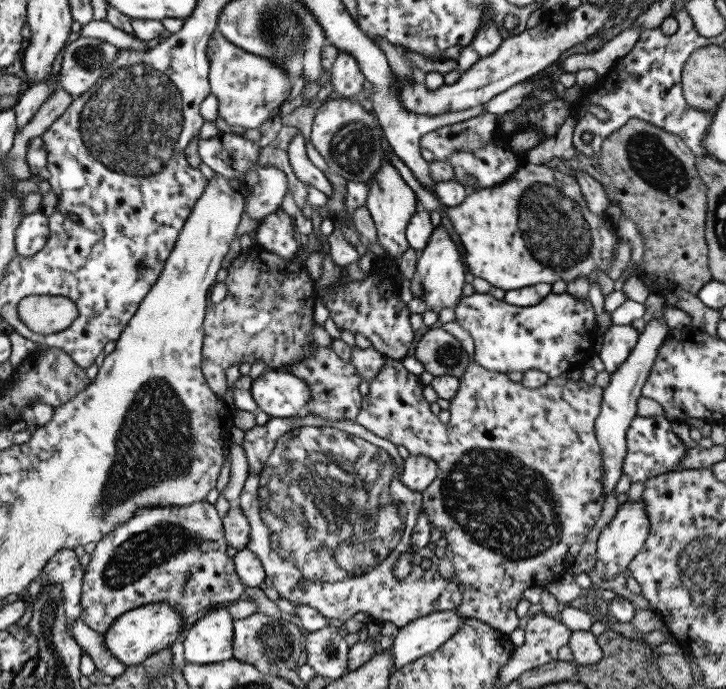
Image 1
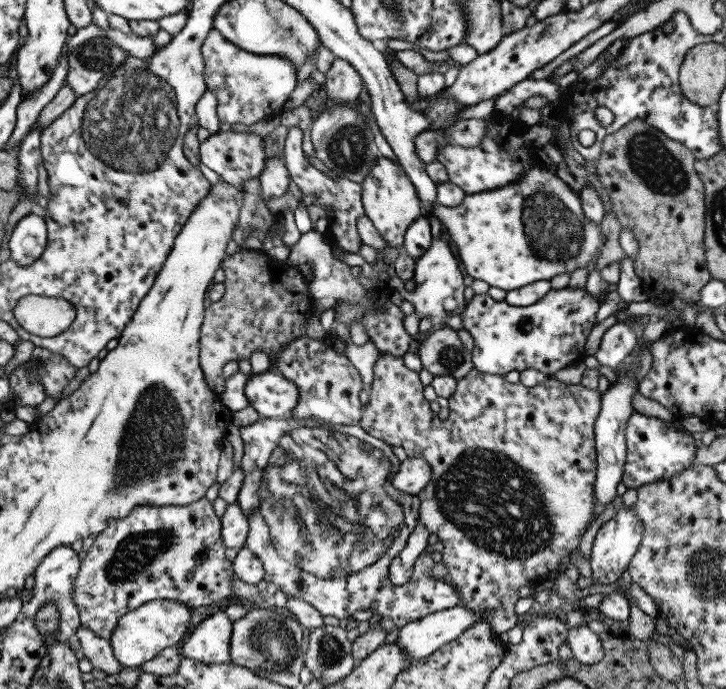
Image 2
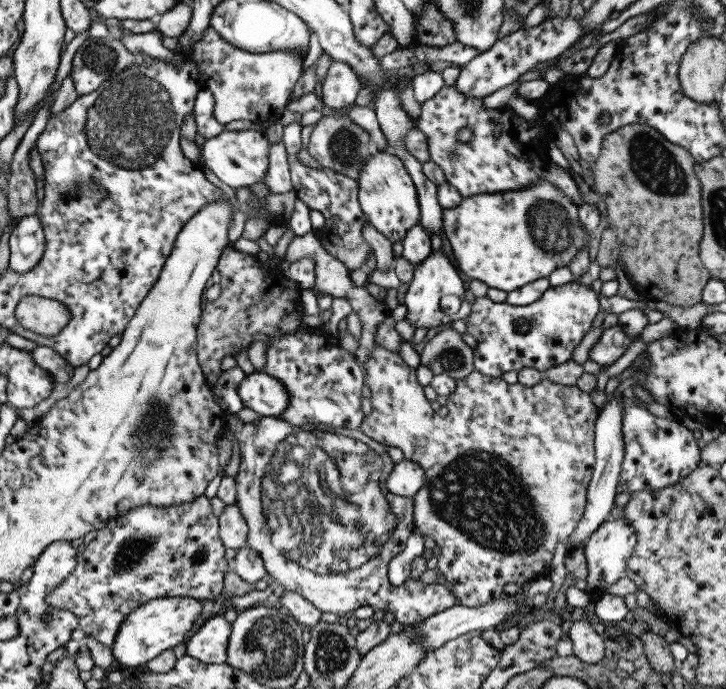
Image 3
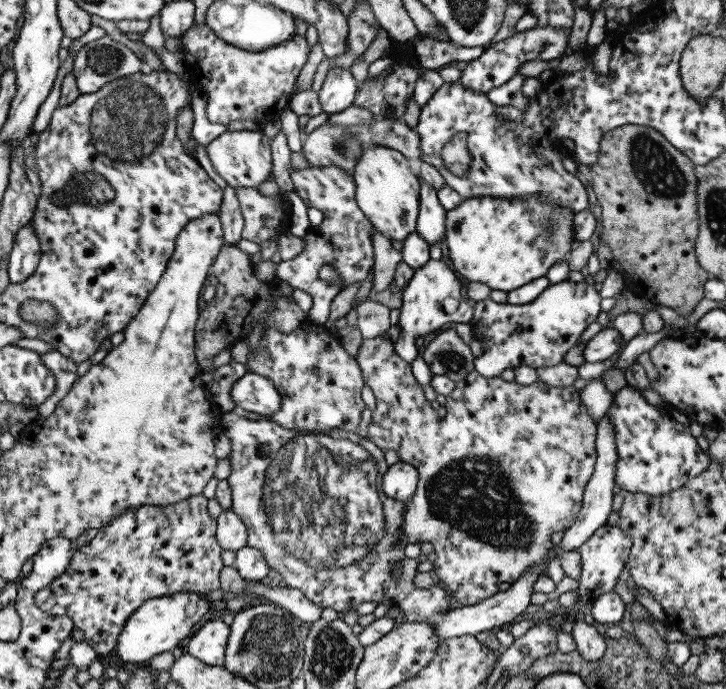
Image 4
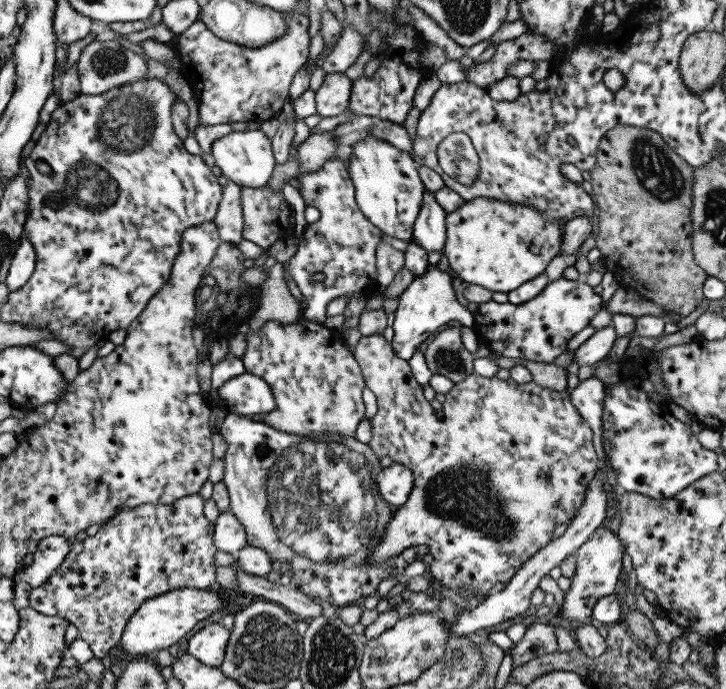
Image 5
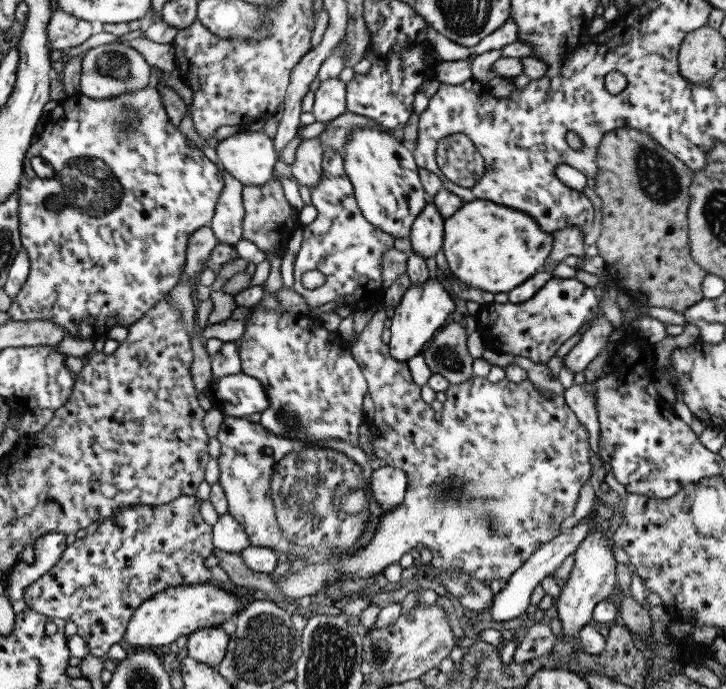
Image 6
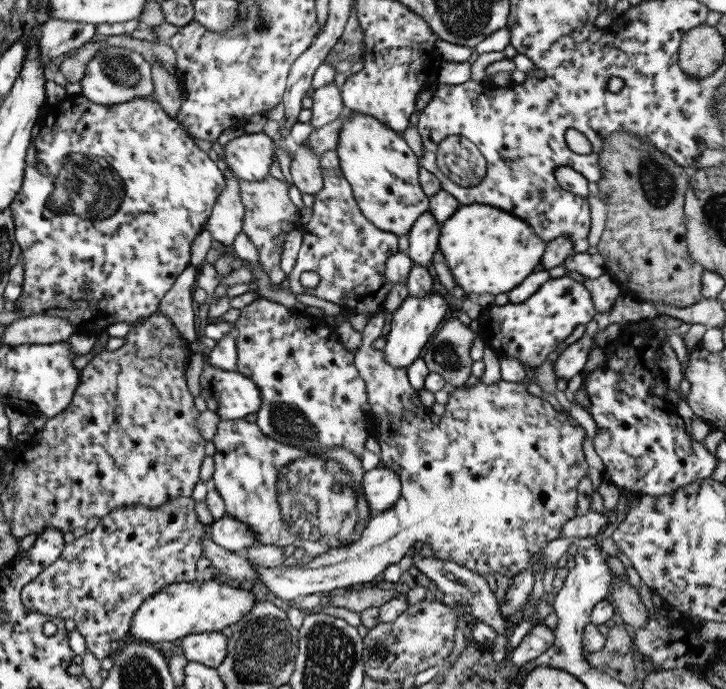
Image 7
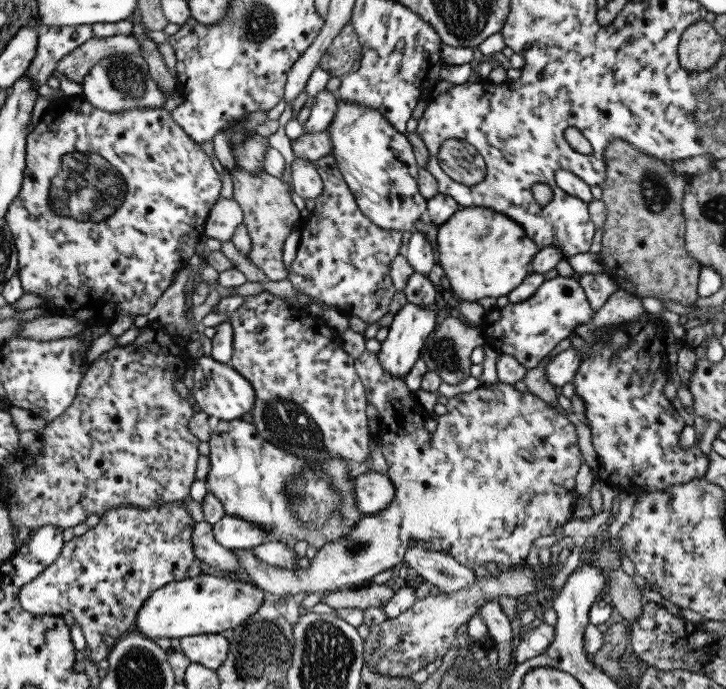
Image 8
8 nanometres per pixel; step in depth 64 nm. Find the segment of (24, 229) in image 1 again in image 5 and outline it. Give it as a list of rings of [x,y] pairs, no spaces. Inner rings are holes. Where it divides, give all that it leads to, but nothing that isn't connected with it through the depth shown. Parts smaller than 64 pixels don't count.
[[[22,235],[20,243],[16,247],[16,253],[12,257],[10,268],[6,277],[6,284],[9,292],[14,291],[32,276],[36,266],[36,253],[34,253],[34,245],[30,244],[28,237]]]

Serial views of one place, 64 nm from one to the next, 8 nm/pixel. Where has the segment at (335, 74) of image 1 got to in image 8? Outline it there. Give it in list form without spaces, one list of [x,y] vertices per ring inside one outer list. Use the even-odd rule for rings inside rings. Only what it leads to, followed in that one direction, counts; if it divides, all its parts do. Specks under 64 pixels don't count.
[[[322,90],[318,92],[312,100],[312,108],[310,109],[310,116],[304,124],[304,133],[320,132],[334,120],[338,107],[338,94],[330,90]]]

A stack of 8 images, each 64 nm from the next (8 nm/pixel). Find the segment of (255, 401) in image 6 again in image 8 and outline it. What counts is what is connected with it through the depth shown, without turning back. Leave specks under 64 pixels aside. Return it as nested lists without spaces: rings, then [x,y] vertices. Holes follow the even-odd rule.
[[[206,349],[199,353],[195,361],[192,376],[194,379],[193,395],[197,407],[206,412],[213,422],[242,419],[243,414],[251,412],[254,400],[256,400],[256,393],[246,377],[234,370],[234,367],[216,362]]]

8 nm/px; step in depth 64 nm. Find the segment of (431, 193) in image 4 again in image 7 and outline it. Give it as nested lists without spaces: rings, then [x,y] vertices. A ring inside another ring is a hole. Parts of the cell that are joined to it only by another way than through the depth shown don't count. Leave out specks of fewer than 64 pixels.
[[[426,211],[416,223],[412,225],[409,236],[408,256],[413,263],[428,268],[432,263],[432,256],[438,250],[438,238],[440,238],[440,224],[436,217]]]

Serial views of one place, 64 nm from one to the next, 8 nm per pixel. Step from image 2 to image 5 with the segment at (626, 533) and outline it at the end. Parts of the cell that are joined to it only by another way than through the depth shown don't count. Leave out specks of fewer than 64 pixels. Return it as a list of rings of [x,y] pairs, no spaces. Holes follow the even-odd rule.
[[[602,525],[588,538],[585,544],[580,546],[574,555],[576,557],[576,574],[571,578],[572,586],[569,592],[566,592],[562,604],[562,613],[568,621],[576,626],[588,623],[587,620],[591,620],[596,601],[603,596],[615,593],[616,584],[622,574],[622,559],[625,555],[623,553],[625,553],[625,544],[610,528],[604,528]]]

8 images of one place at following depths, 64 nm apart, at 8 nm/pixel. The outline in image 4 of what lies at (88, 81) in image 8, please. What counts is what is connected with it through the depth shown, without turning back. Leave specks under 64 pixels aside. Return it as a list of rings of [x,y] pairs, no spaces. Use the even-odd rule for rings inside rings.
[[[106,35],[104,38],[98,38],[94,42],[84,44],[78,50],[78,54],[74,58],[72,74],[77,82],[79,94],[82,95],[99,92],[102,86],[109,85],[116,78],[121,79],[122,76],[131,76],[134,72],[140,72],[144,69],[146,68],[143,62],[138,59],[138,56],[130,48]]]

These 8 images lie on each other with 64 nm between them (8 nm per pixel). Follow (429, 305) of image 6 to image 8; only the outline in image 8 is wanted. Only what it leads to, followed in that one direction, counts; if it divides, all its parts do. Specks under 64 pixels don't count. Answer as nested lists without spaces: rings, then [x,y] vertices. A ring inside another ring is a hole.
[[[407,301],[401,310],[393,317],[389,326],[389,332],[385,340],[381,342],[381,348],[376,353],[380,365],[390,371],[392,375],[406,378],[410,373],[412,365],[421,358],[421,350],[428,335],[436,328],[436,318],[438,318],[437,304],[432,304],[431,308],[417,306]]]

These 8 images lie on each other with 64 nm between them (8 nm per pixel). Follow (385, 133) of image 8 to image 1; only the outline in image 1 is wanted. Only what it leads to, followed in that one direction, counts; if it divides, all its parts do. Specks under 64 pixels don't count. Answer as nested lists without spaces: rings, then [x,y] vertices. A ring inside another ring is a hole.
[[[386,160],[376,172],[374,178],[368,182],[370,192],[366,198],[366,209],[370,211],[374,221],[378,243],[386,250],[386,258],[400,258],[409,249],[406,230],[410,217],[420,204],[412,188],[402,179],[398,170]]]

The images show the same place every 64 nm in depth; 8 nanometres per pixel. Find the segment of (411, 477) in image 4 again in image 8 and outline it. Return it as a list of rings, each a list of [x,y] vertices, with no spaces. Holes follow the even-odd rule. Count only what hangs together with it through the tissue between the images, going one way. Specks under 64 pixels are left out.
[[[370,470],[354,479],[356,506],[364,515],[382,512],[396,496],[397,486],[387,474]]]

